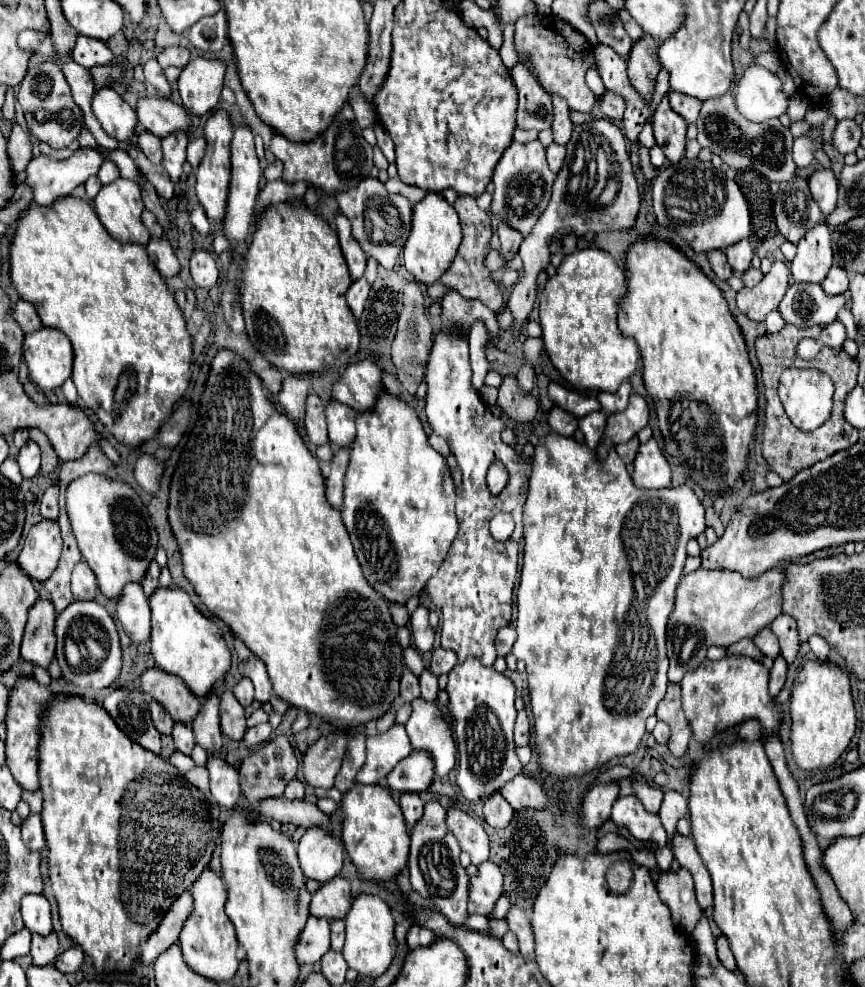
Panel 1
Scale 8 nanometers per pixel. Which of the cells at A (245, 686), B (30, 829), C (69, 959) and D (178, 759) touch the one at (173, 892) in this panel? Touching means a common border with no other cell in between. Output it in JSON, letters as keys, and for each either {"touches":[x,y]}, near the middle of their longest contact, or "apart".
{"A":"apart","B":{"touches":[43,831]},"C":{"touches":[82,949]},"D":{"touches":[175,767]}}

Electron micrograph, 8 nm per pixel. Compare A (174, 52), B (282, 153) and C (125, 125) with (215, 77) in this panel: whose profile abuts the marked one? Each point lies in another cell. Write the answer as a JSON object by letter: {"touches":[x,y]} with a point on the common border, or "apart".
{"A":{"touches":[187,62]},"B":"apart","C":"apart"}

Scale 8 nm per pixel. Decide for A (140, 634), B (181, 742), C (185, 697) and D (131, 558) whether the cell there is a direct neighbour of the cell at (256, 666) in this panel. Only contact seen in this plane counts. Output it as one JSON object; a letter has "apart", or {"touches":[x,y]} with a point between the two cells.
{"A":"apart","B":"apart","C":"apart","D":"apart"}

